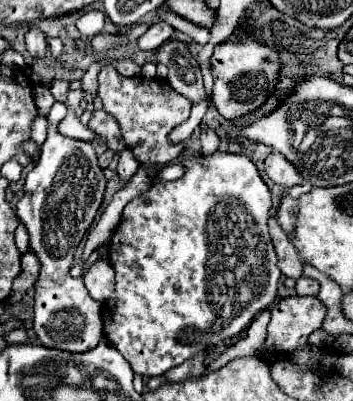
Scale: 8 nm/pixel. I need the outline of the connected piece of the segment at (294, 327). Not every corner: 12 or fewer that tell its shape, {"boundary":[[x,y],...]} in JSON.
{"boundary":[[317,297],[277,299],[267,347],[289,353],[321,329],[327,307]]}

